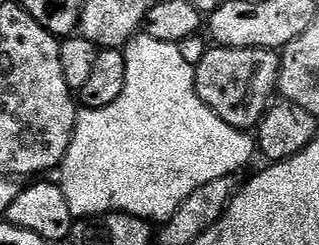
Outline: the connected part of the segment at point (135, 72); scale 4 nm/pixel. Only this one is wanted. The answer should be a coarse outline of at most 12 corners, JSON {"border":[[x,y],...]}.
{"border":[[138,34],[123,94],[78,111],[74,218],[164,222],[255,156],[180,47]]}

